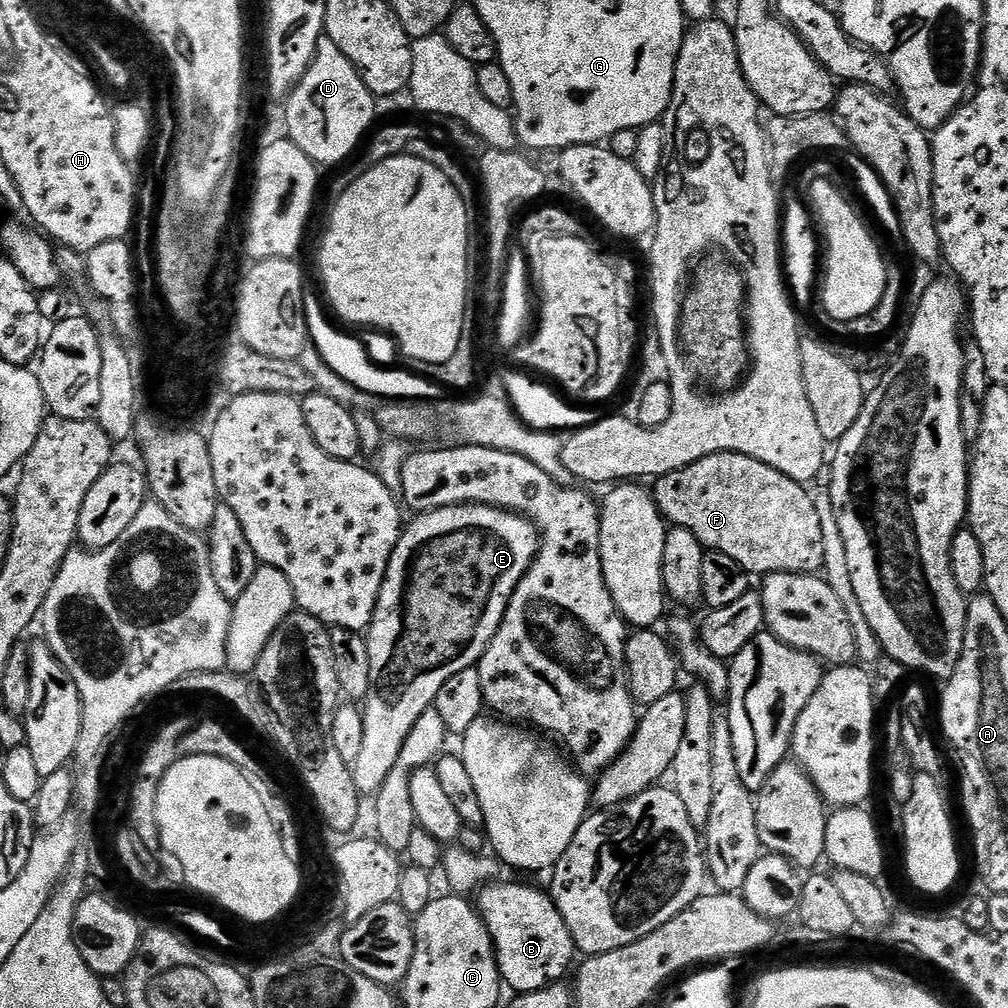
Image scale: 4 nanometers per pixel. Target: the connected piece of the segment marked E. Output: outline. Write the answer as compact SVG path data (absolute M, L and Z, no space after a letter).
M455 504L419 513L412 519L416 520L409 524L407 521L390 554L372 622L366 629L370 650L370 690L362 702L366 730L358 758L350 765L354 786L361 796L376 794L386 782L387 775L398 762L407 735L423 712L435 705L438 690L442 690L454 674L479 665L506 614L518 582L522 582L540 548L540 534L535 524L504 508Z

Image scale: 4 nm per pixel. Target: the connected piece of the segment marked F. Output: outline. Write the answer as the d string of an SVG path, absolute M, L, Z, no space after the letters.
M715 452L709 456L698 458L698 462L694 462L690 466L682 466L682 470L674 470L665 476L655 477L653 484L656 485L651 485L651 494L656 500L658 510L669 525L690 530L694 534L694 538L698 538L698 542L707 551L730 554L730 558L734 558L734 562L738 562L738 566L742 566L753 577L763 578L769 576L772 572L816 574L824 567L825 550L822 547L822 524L818 517L815 497L811 494L811 491L808 492L805 489L807 487L803 483L774 470L774 466L770 466L766 462L758 462L758 458L737 452Z

